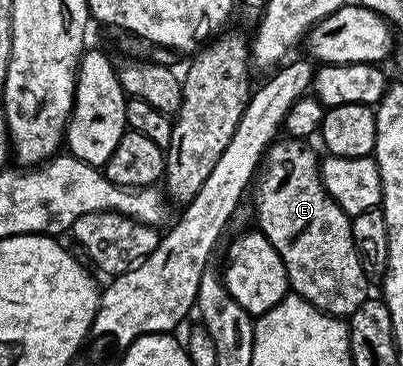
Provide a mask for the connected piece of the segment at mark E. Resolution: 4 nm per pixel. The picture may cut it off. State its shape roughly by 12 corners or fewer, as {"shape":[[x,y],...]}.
{"shape":[[304,140],[268,147],[260,233],[288,285],[351,316],[370,279]]}

